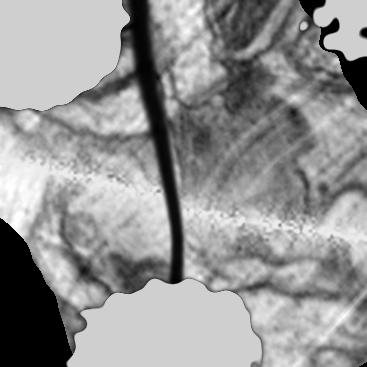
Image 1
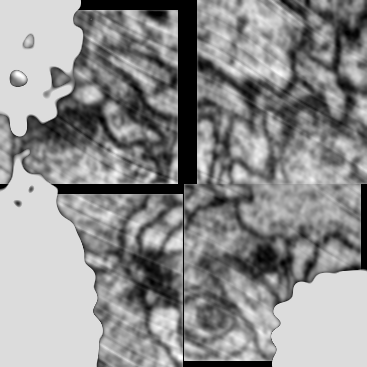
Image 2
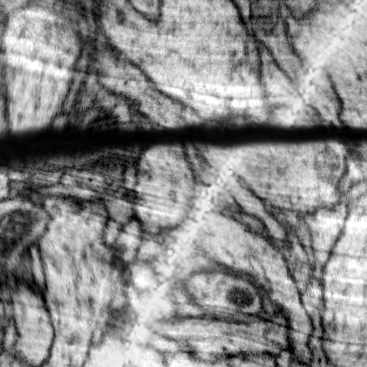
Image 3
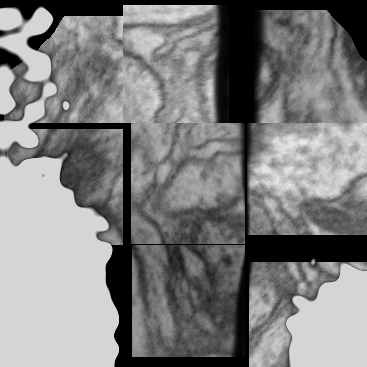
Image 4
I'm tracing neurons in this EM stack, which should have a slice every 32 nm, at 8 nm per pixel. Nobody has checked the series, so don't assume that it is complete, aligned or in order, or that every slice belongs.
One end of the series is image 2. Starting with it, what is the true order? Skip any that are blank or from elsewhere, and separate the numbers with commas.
2, 4, 3, 1

